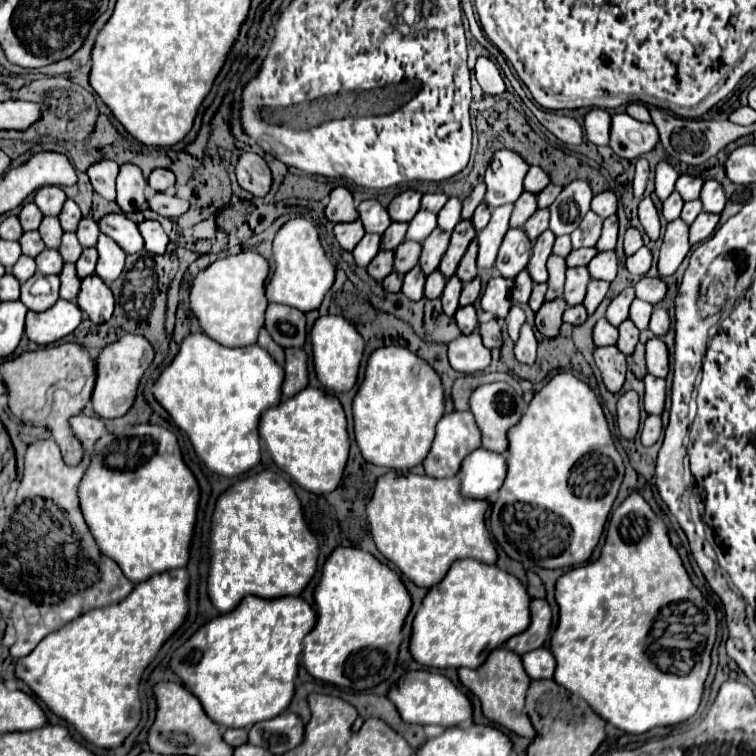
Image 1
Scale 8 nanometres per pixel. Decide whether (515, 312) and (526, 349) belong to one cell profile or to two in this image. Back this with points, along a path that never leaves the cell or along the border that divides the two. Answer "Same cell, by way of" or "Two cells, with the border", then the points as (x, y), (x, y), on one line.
Two cells, with the border (514, 343), (519, 339), (521, 326), (524, 323), (526, 323)

